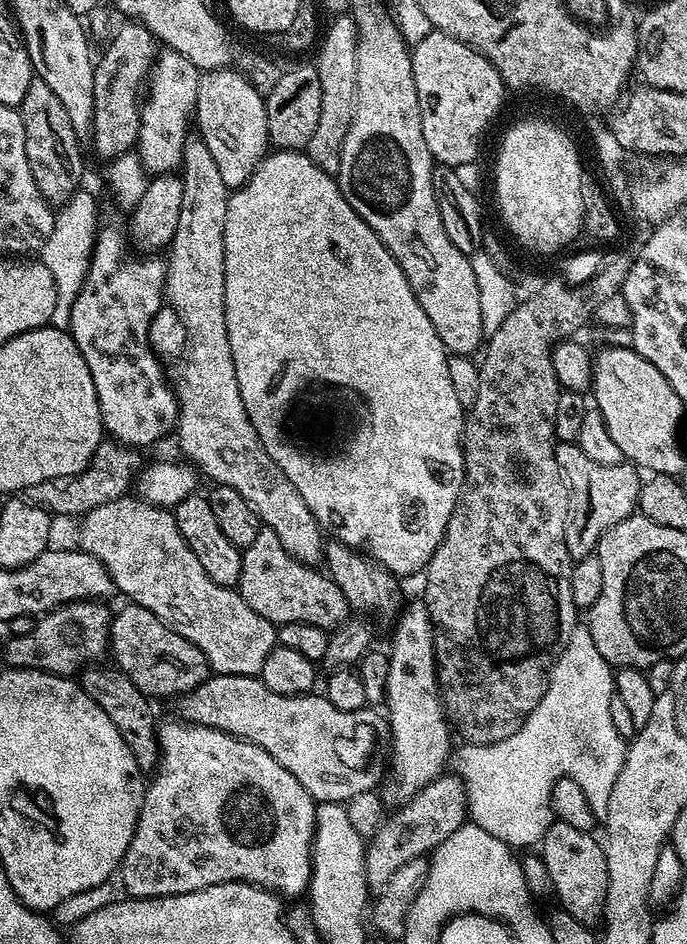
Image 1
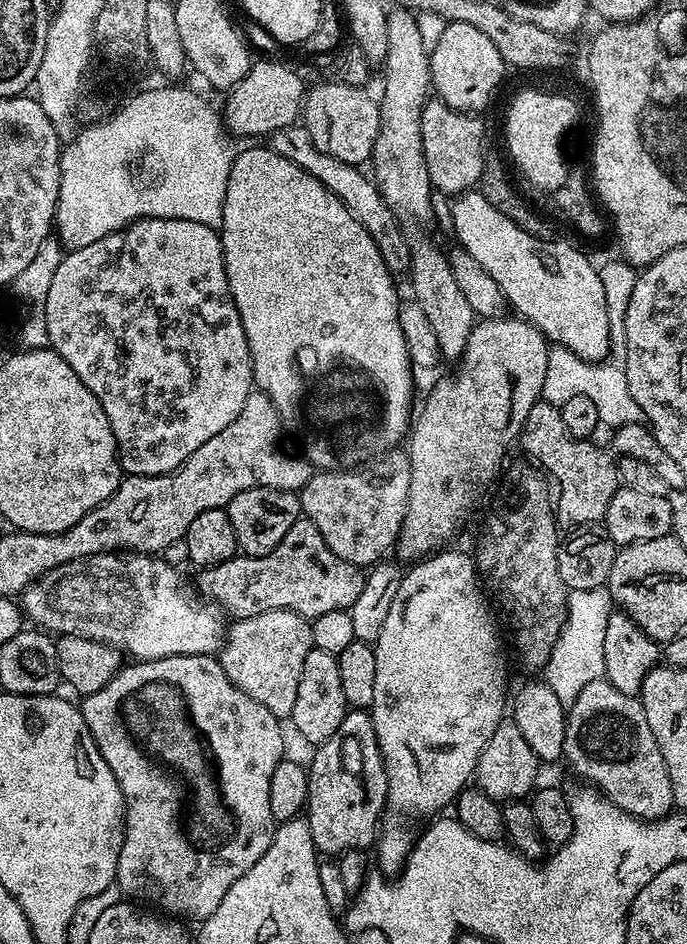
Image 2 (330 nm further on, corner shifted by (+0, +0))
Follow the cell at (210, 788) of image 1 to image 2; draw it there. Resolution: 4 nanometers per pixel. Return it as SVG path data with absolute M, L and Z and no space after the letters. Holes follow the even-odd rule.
M215 655L167 656L161 660L132 662L129 668L128 665L121 667L120 671L110 678L110 682L106 682L106 686L102 686L102 690L94 690L94 694L83 697L82 703L79 705L79 710L82 715L84 715L86 726L90 726L90 734L94 738L94 742L98 746L102 758L106 758L106 762L118 782L118 786L122 790L122 798L124 799L124 841L122 842L122 854L118 858L118 870L116 871L116 884L121 893L136 902L145 900L145 902L148 903L145 905L151 906L161 913L171 914L176 918L183 918L185 921L196 920L195 922L203 922L208 920L210 914L214 914L214 910L218 910L222 898L226 898L226 890L230 890L230 886L234 886L234 882L238 882L238 878L242 878L242 874L246 874L246 870L250 870L250 866L254 866L254 862L258 862L258 858L262 858L262 854L266 854L266 850L272 841L274 821L270 814L270 778L274 774L274 766L278 766L278 762L285 759L286 756L286 752L284 752L284 732L280 729L281 721L274 714L270 714L270 710L266 710L266 706L262 706L262 702L258 702L254 698L250 698L250 694L238 690L238 686L234 686L234 682L230 682L230 678L226 678L219 659L217 659Z

